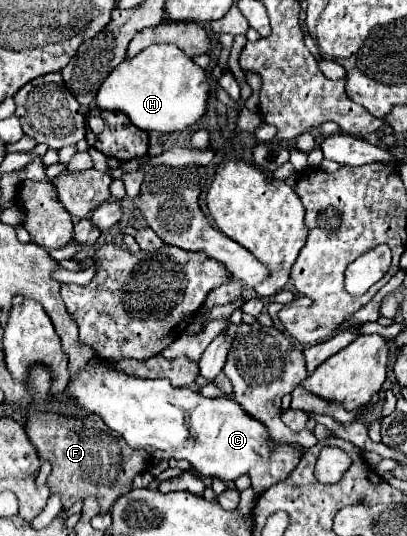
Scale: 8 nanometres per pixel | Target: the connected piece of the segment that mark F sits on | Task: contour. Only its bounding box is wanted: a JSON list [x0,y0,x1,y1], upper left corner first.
[25,411,151,513]

